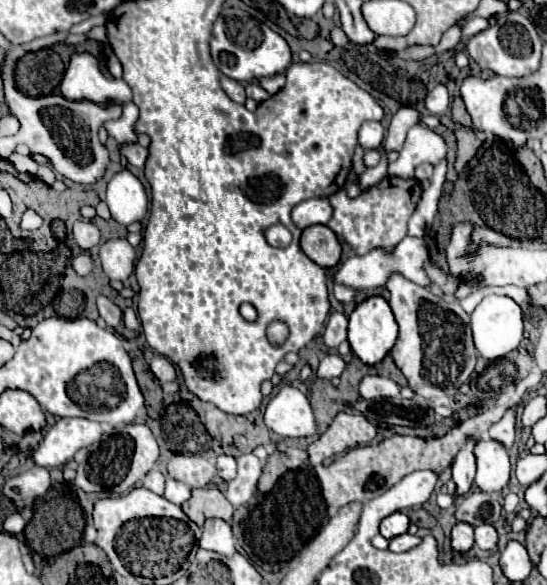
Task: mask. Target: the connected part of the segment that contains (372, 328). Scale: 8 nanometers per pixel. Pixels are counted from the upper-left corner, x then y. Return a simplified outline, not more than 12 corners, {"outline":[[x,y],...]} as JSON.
{"outline":[[369,296],[349,316],[353,354],[373,366],[397,340],[383,296]]}

